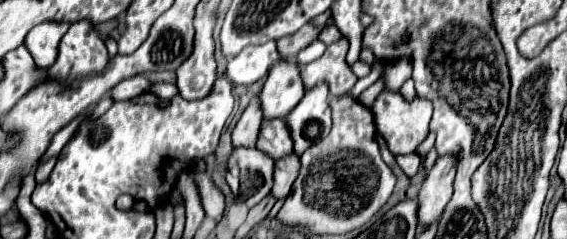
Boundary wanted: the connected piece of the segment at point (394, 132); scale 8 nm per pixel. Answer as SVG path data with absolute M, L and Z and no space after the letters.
M386 91L386 95L378 95L374 105L372 105L372 113L374 113L374 123L378 133L388 141L390 151L394 155L398 153L414 153L416 147L426 139L428 135L428 123L432 117L432 105L426 99L416 97L414 101L404 101L400 93L396 91Z

